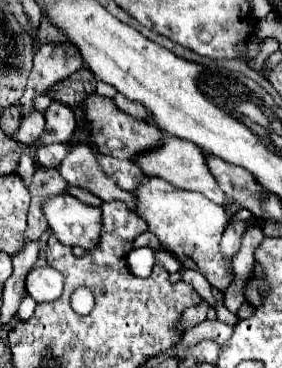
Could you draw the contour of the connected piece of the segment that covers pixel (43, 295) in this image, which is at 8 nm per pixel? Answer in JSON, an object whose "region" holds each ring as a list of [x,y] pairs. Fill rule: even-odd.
{"region":[[[52,266],[34,268],[26,276],[26,290],[36,302],[52,302],[62,294],[62,274]]]}

